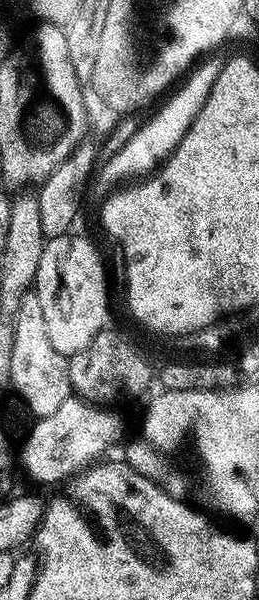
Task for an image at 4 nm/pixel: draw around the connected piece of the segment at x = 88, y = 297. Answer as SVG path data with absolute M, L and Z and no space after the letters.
M67 233L54 239L46 239L46 248L40 257L40 269L36 269L32 288L33 294L40 297L48 338L56 348L56 353L67 357L80 353L80 349L88 349L95 337L107 330L106 318L110 315L110 295L106 292L106 267L102 264L102 255L94 248L92 240L74 234Z

